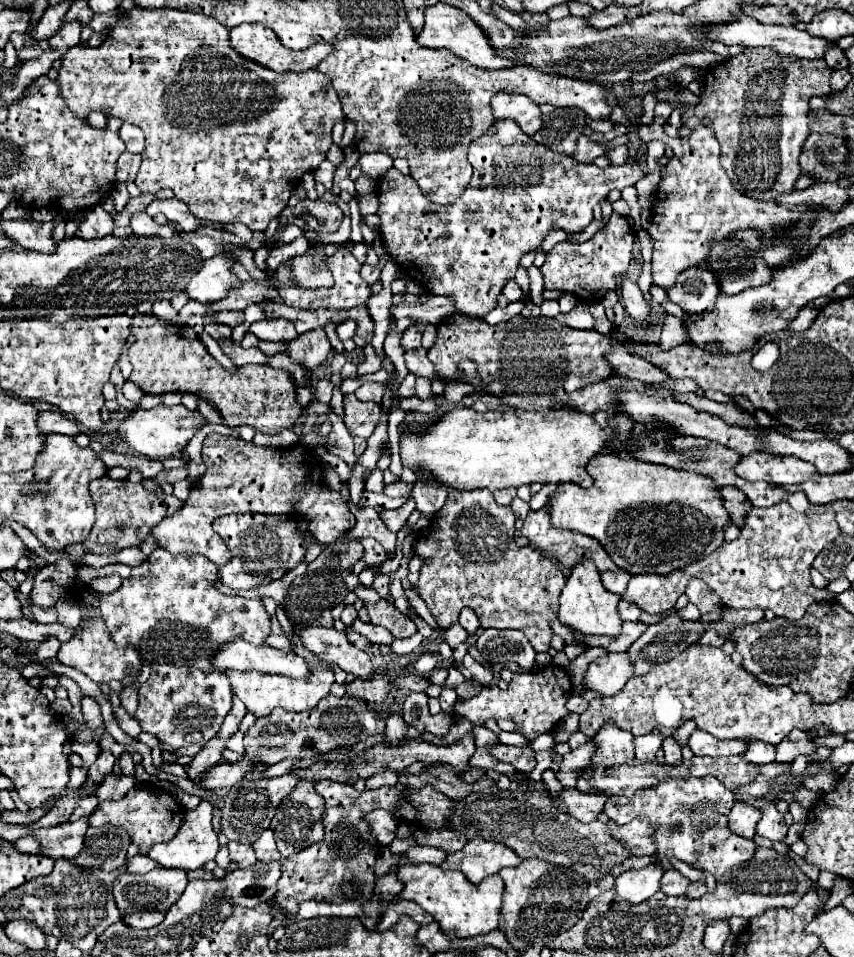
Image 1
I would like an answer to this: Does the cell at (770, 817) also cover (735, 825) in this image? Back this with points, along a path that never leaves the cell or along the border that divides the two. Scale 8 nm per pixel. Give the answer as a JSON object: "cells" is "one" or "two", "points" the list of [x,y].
{"cells":"two","points":[[735,800],[740,800],[755,805],[757,806],[757,808],[760,808],[761,819],[760,821],[758,821],[758,824],[756,825],[756,835]]}

